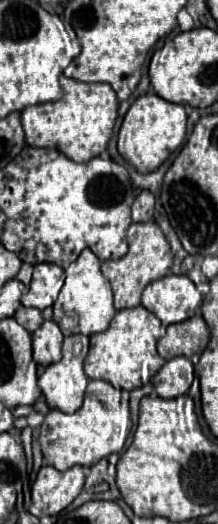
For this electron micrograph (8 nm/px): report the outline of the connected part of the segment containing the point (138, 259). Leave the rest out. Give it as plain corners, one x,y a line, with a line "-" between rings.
145,222
145,224
131,224
127,230
127,242
129,242
129,252
119,258
119,260
107,260
101,264
103,276
111,282
113,294
115,294
115,308
133,308
141,304
141,292
143,288
153,282
163,278
171,264
173,264
173,254
169,248
167,238
163,236
161,228
155,222

